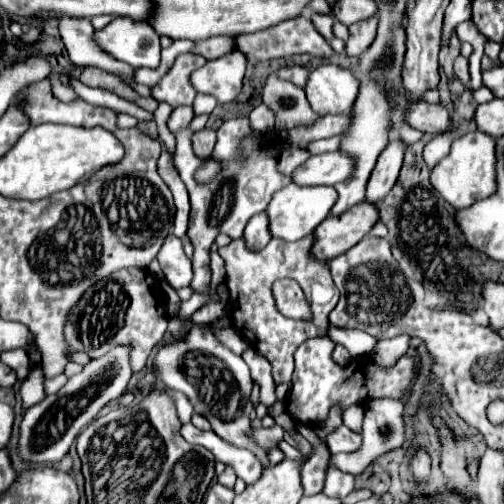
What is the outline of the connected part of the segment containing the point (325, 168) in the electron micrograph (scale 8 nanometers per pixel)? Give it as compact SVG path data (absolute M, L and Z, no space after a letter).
M325 152L311 156L303 166L293 172L293 182L305 186L335 186L351 178L355 160L347 152Z

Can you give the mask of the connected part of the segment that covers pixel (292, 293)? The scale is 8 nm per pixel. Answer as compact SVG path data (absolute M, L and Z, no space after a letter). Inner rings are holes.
M277 280L277 284L273 284L273 296L281 314L289 318L309 318L305 296L293 280Z

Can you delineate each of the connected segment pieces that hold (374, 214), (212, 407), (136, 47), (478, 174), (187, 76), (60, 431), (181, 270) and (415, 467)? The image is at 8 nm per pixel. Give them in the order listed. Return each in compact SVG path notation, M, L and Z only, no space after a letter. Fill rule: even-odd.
M367 200L337 218L329 216L329 220L315 230L317 244L313 246L313 254L321 256L321 260L333 260L363 240L377 222L379 208Z
M193 326L187 336L159 346L153 360L153 376L167 388L183 392L195 406L195 412L205 416L211 422L213 432L217 432L223 440L249 448L263 462L263 468L269 466L267 454L261 454L261 448L247 438L247 432L251 430L249 414L253 408L249 400L253 380L247 372L247 364L241 356L227 350L211 330Z
M113 18L111 24L97 32L97 44L101 44L101 48L105 48L105 52L115 56L117 60L131 64L133 68L157 68L161 62L159 34L149 28L149 24L137 24L135 20Z
M475 130L457 138L451 146L449 156L445 156L431 170L431 184L441 192L441 196L457 210L473 206L477 200L489 198L497 192L497 174L495 174L495 138Z
M183 54L177 58L177 62L173 64L173 68L169 70L169 74L157 84L157 88L153 88L153 98L167 102L169 106L181 106L181 104L193 104L195 98L195 88L191 84L191 74L193 70L201 68L201 64L205 64L207 60L201 56L193 56L193 54Z
M113 348L113 352L97 360L91 360L83 368L83 372L69 378L69 382L57 394L47 396L43 402L27 410L19 426L19 442L17 442L19 458L27 464L43 464L43 466L59 462L69 452L73 440L101 412L101 408L125 392L131 374L133 372L129 368L127 348Z
M169 234L157 254L161 270L173 288L183 288L191 284L191 260L183 252L183 240Z
M425 450L415 452L415 456L411 460L411 472L413 472L415 480L419 480L419 482L427 480L427 476L429 476L429 460L431 460L431 456Z

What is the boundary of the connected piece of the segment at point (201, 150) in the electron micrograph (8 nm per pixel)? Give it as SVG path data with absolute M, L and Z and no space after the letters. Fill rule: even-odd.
M205 128L205 130L199 130L199 132L195 134L195 146L193 146L195 156L199 156L199 158L211 156L213 146L215 146L215 132L213 132L213 130L207 130L207 128Z

